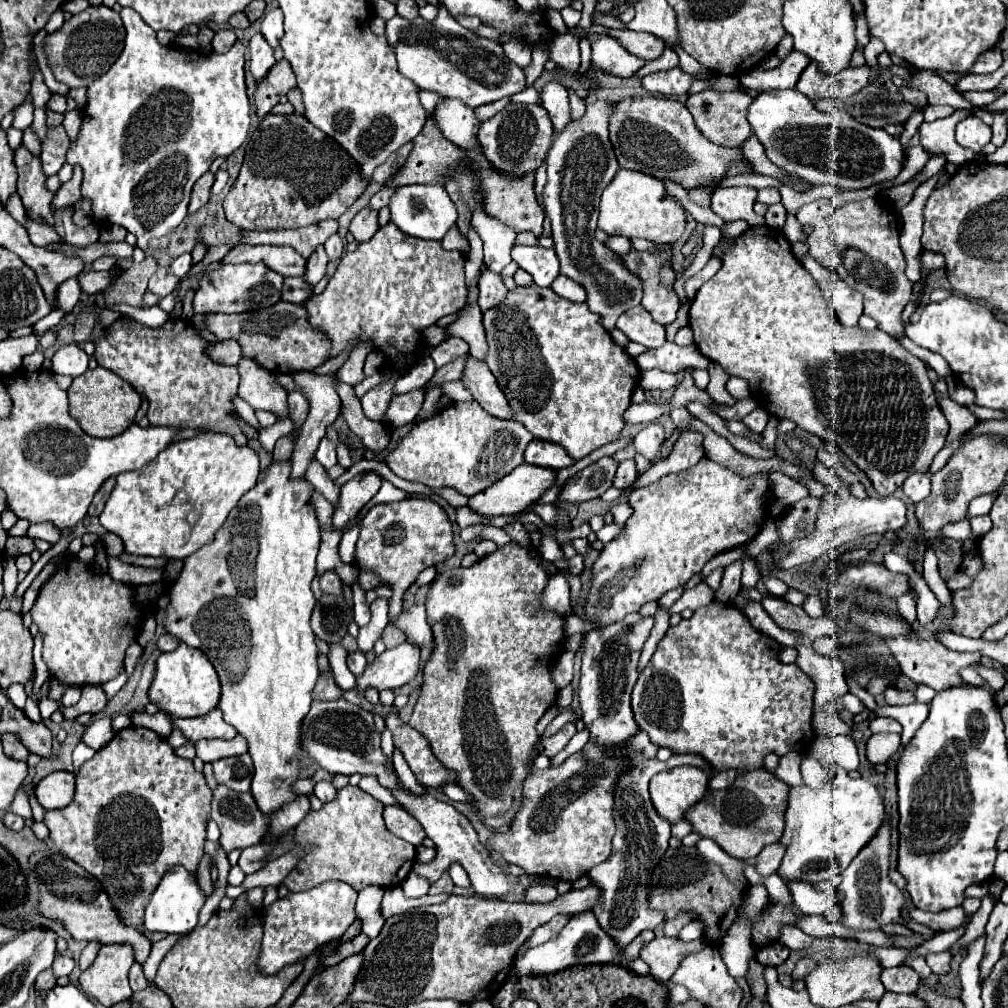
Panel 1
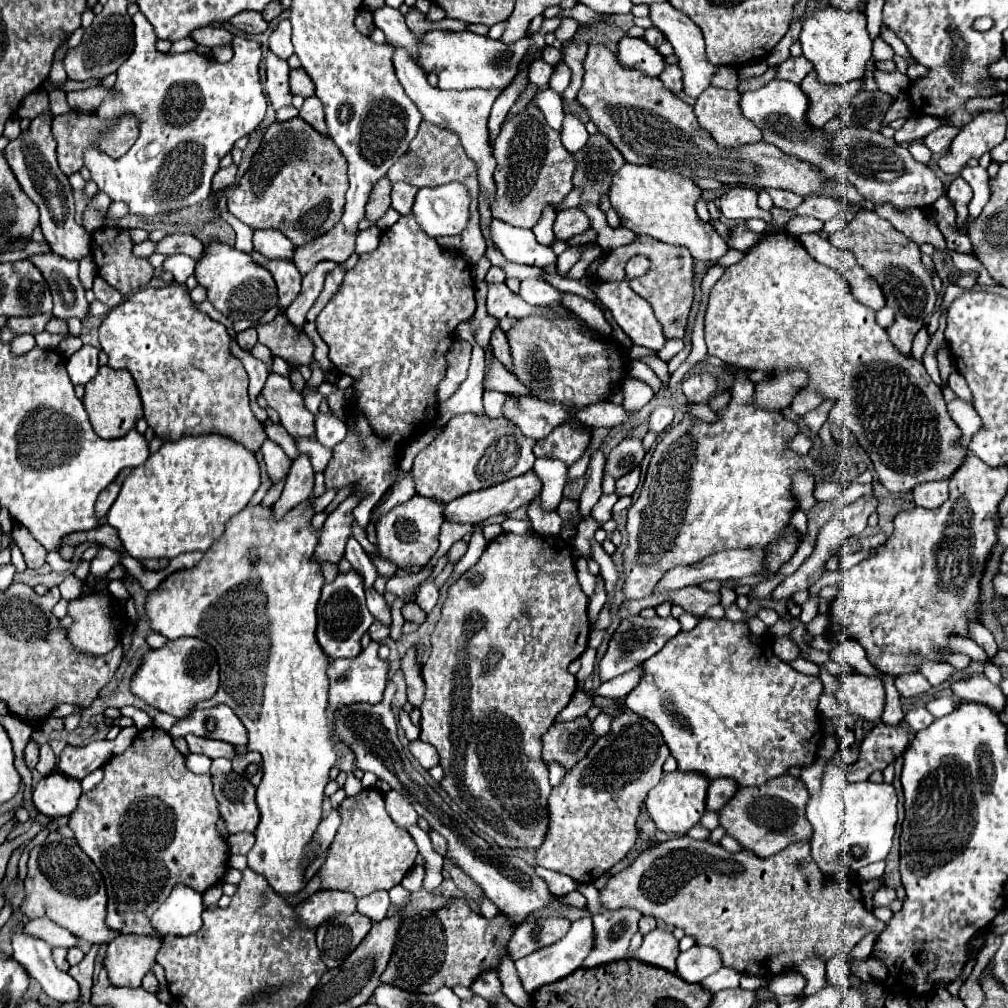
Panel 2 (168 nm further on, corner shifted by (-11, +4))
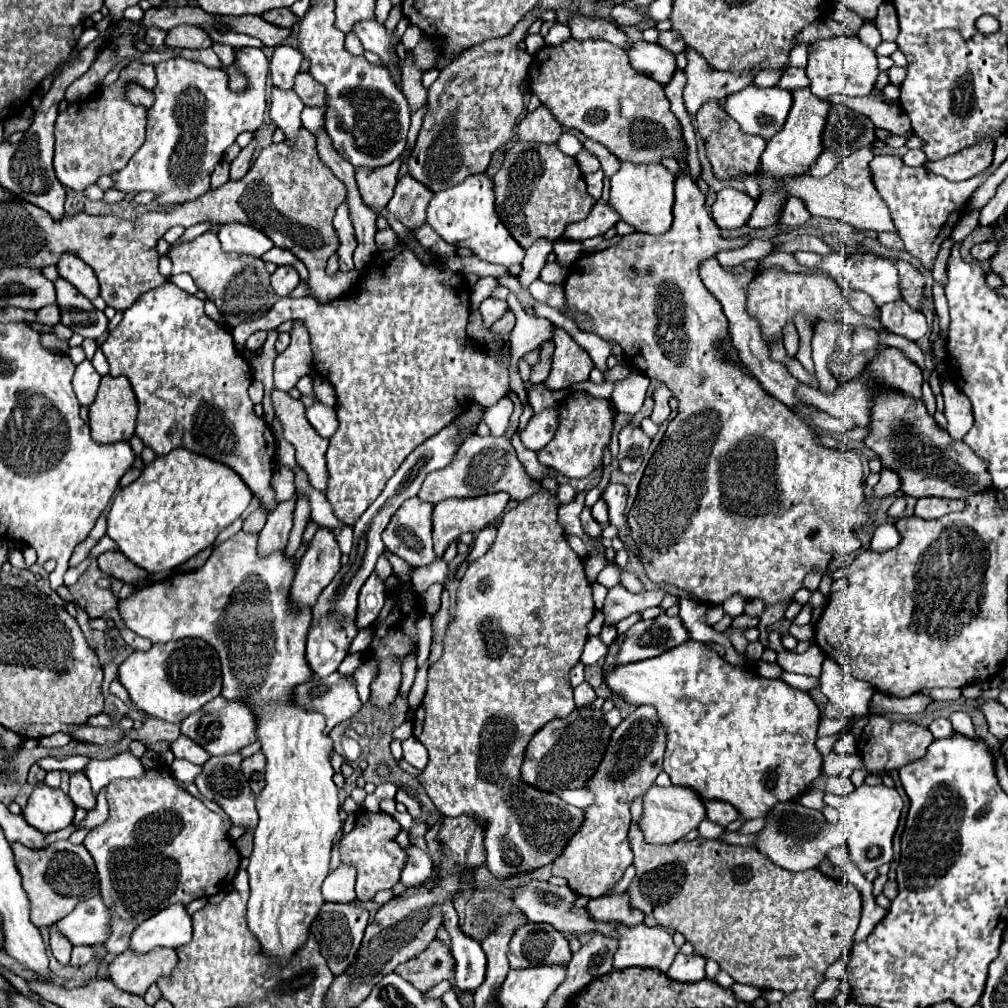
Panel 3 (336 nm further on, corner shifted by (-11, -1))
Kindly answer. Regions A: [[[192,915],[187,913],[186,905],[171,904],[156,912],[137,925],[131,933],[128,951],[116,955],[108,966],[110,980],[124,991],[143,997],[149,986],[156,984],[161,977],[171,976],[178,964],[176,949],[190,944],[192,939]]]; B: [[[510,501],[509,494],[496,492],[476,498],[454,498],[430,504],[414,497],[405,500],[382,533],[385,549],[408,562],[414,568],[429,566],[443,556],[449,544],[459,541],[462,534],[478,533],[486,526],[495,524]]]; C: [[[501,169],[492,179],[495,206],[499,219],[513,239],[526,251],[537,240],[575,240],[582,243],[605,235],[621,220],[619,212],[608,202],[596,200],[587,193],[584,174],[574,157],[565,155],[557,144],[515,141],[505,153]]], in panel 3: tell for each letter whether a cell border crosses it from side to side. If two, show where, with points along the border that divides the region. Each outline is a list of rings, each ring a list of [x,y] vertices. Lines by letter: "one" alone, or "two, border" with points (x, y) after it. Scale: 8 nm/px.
A: two, border (175, 949), (157, 946), (144, 953), (128, 951)
B: two, border (434, 504), (430, 514), (431, 540), (434, 552), (439, 557)
C: two, border (596, 202), (583, 219), (574, 221), (564, 230), (564, 237)

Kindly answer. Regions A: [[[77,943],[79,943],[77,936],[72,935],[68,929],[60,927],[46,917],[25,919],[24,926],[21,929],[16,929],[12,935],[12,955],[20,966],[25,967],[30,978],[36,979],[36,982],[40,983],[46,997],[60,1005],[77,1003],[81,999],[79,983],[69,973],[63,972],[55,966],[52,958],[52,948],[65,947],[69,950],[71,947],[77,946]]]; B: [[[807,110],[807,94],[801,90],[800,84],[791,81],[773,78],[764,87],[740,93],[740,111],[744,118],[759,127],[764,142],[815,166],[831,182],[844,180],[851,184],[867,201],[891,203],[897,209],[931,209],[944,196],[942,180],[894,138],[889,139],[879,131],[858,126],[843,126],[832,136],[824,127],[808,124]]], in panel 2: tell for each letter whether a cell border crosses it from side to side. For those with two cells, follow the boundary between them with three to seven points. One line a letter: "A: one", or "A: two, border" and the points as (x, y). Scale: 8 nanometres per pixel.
A: two, border (20, 929), (34, 938), (42, 939), (52, 947)
B: one

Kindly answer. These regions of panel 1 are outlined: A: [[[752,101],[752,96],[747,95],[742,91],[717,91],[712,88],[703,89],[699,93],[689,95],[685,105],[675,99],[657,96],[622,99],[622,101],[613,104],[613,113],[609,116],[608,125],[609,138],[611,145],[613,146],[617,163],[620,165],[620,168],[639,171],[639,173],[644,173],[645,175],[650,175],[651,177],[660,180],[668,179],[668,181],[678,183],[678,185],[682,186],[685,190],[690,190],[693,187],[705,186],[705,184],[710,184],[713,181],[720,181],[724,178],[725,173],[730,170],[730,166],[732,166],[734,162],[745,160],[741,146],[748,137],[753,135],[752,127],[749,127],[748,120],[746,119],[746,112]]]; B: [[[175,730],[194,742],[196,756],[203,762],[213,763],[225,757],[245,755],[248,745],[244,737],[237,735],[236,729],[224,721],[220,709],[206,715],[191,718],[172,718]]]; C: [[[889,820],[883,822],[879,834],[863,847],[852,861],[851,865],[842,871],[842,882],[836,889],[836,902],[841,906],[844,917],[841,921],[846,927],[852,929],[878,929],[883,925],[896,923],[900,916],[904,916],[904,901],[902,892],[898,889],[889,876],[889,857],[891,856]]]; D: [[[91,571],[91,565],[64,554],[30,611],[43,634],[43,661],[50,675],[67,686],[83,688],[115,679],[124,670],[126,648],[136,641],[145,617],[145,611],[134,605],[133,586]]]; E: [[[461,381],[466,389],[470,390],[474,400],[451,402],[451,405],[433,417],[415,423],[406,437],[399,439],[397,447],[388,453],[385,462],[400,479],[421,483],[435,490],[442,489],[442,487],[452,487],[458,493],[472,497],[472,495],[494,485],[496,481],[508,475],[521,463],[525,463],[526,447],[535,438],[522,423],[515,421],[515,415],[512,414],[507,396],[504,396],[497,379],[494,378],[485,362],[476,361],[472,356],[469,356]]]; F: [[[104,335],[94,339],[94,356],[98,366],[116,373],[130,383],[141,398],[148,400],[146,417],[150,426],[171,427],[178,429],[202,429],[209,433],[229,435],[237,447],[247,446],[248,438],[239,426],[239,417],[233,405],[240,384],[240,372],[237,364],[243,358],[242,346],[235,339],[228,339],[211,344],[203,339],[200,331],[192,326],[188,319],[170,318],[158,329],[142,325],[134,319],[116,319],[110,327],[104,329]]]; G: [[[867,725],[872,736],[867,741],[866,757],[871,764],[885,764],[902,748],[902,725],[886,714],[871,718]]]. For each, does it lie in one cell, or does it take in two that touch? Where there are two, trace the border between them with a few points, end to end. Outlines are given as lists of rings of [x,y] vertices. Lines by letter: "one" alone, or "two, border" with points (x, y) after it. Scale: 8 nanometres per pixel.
A: two, border (685, 105), (693, 118), (695, 126), (707, 138), (723, 146), (740, 147)
B: two, border (236, 733), (231, 739), (208, 738), (194, 742)
C: one
D: one
E: two, border (474, 400), (494, 417), (514, 420)
F: two, border (210, 343), (206, 353), (212, 359), (222, 364), (236, 366)
G: two, border (872, 734), (890, 731), (900, 734)

